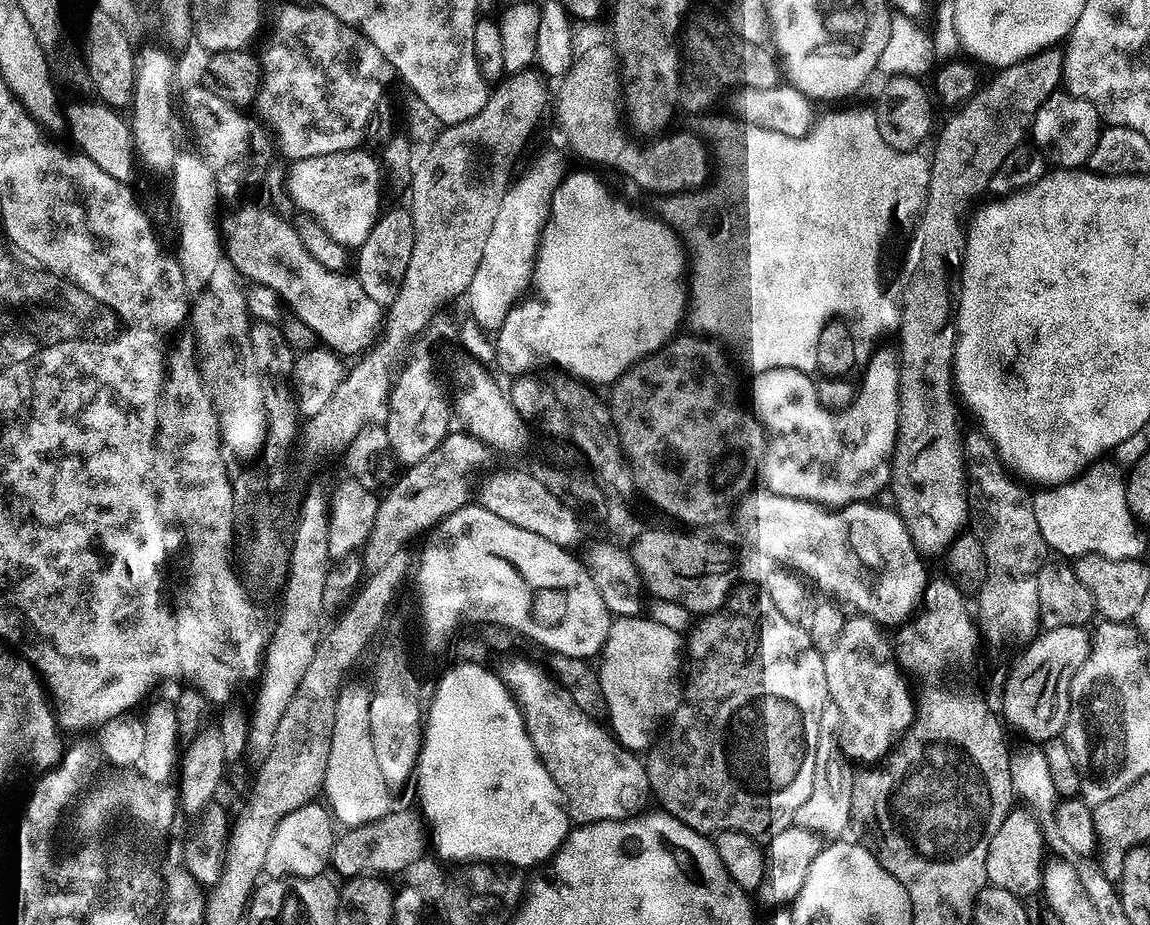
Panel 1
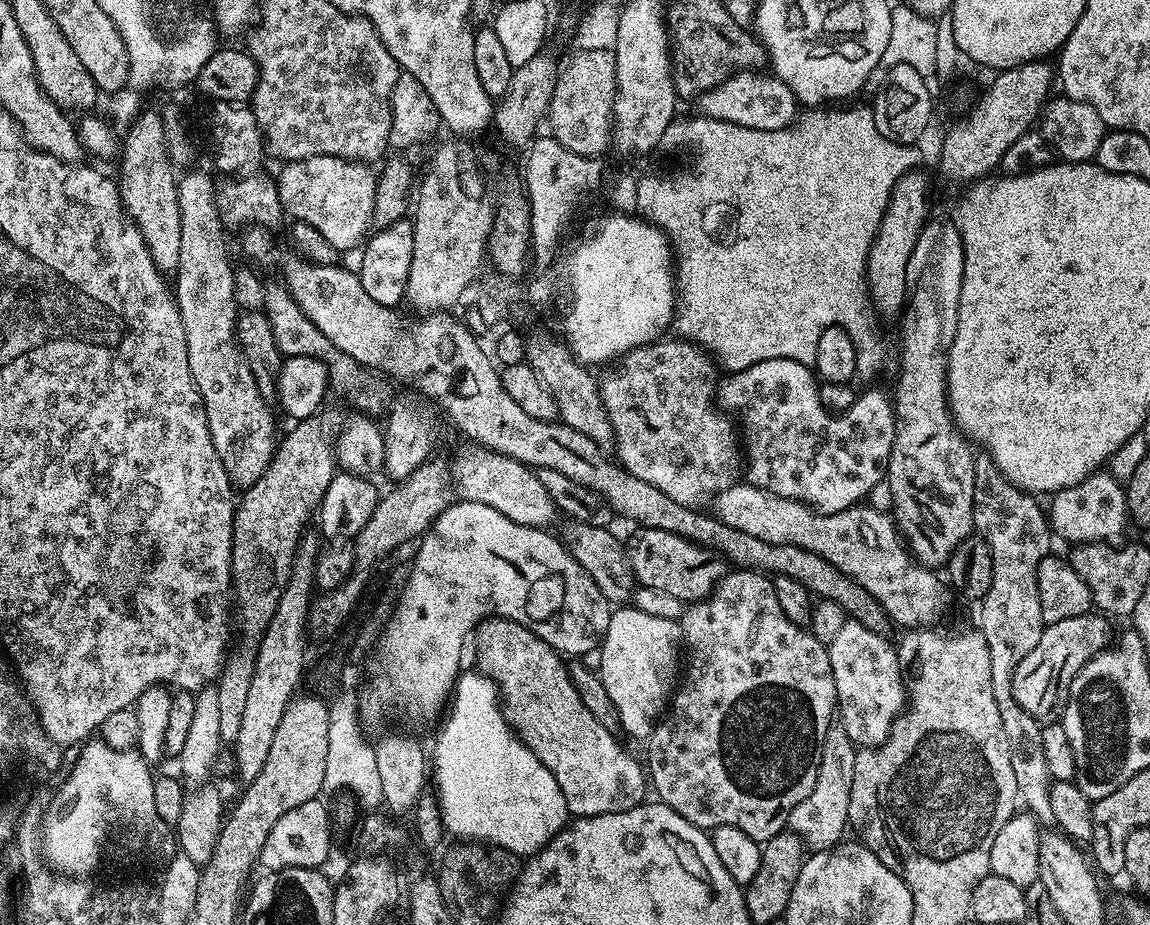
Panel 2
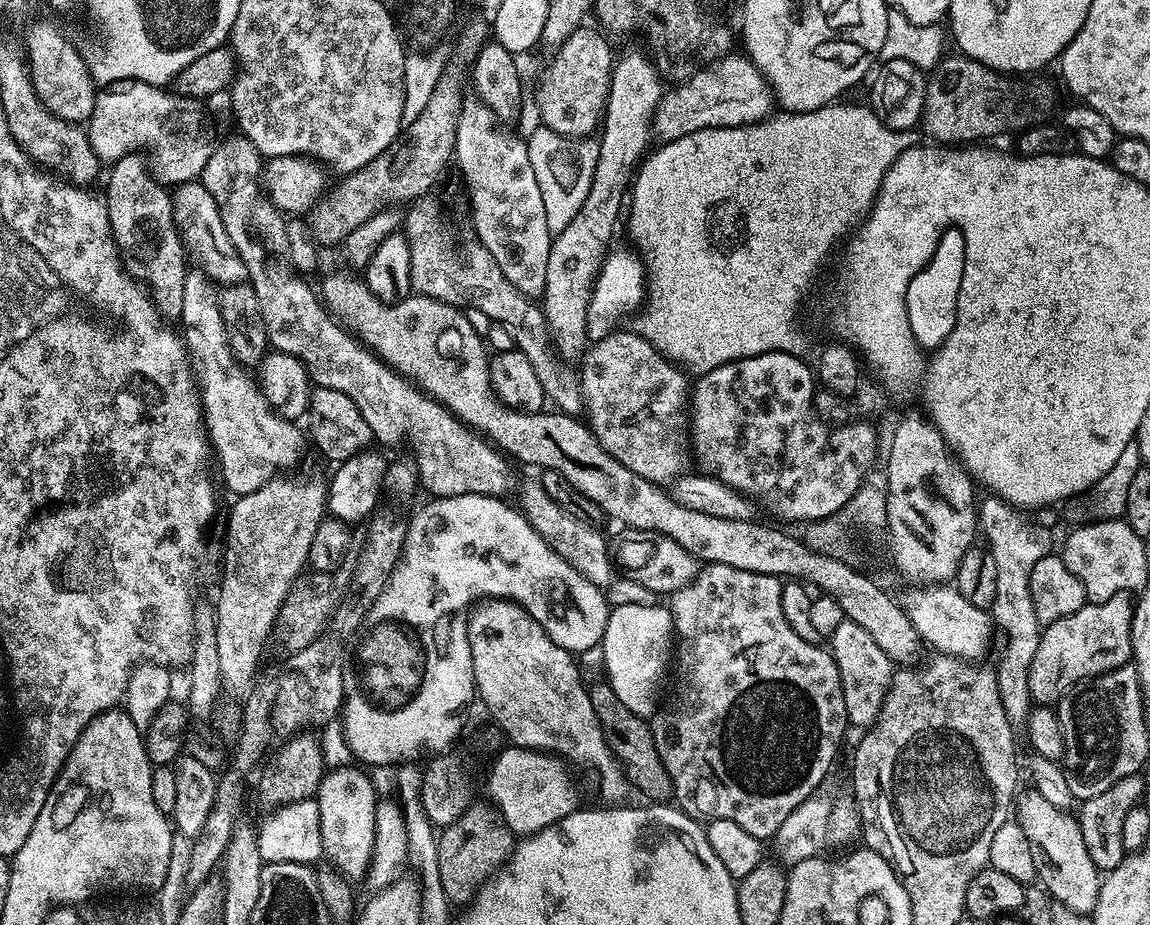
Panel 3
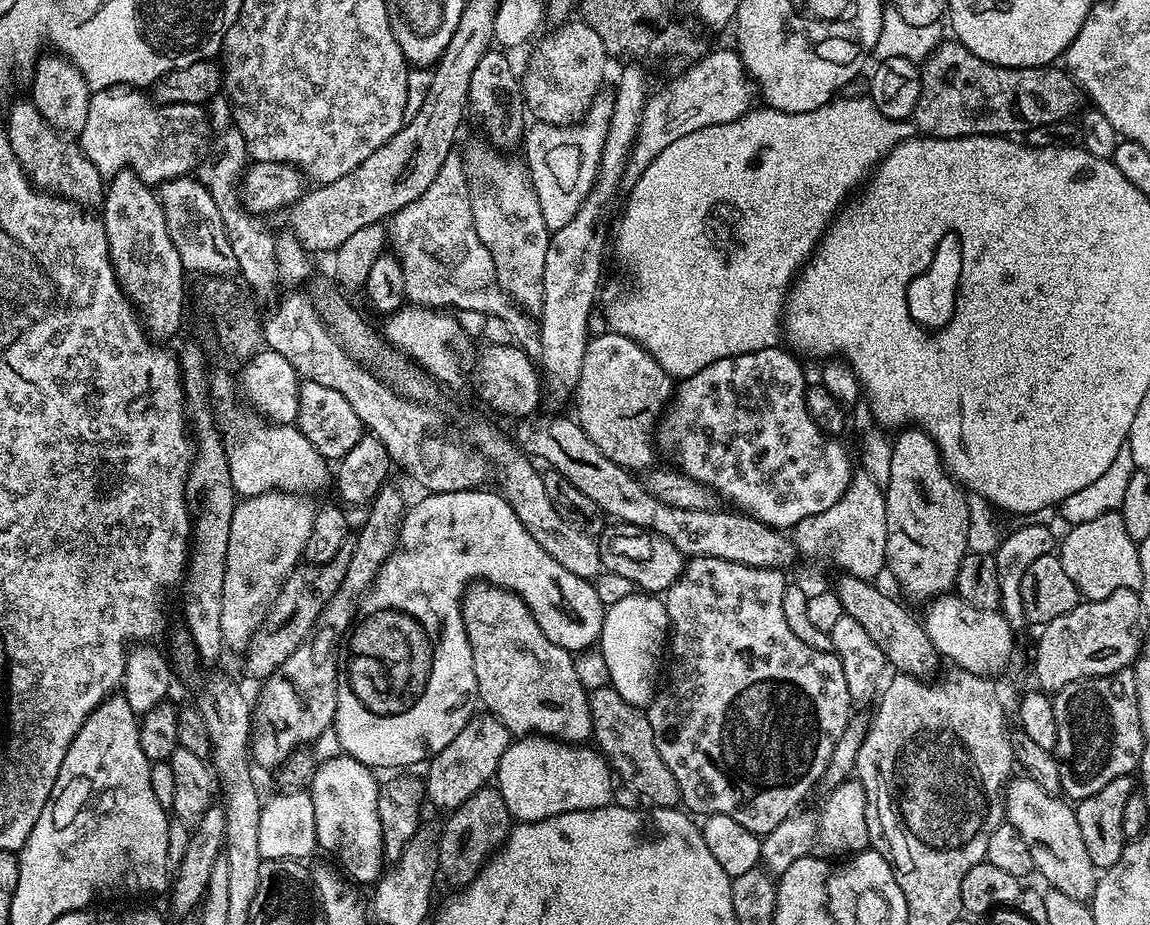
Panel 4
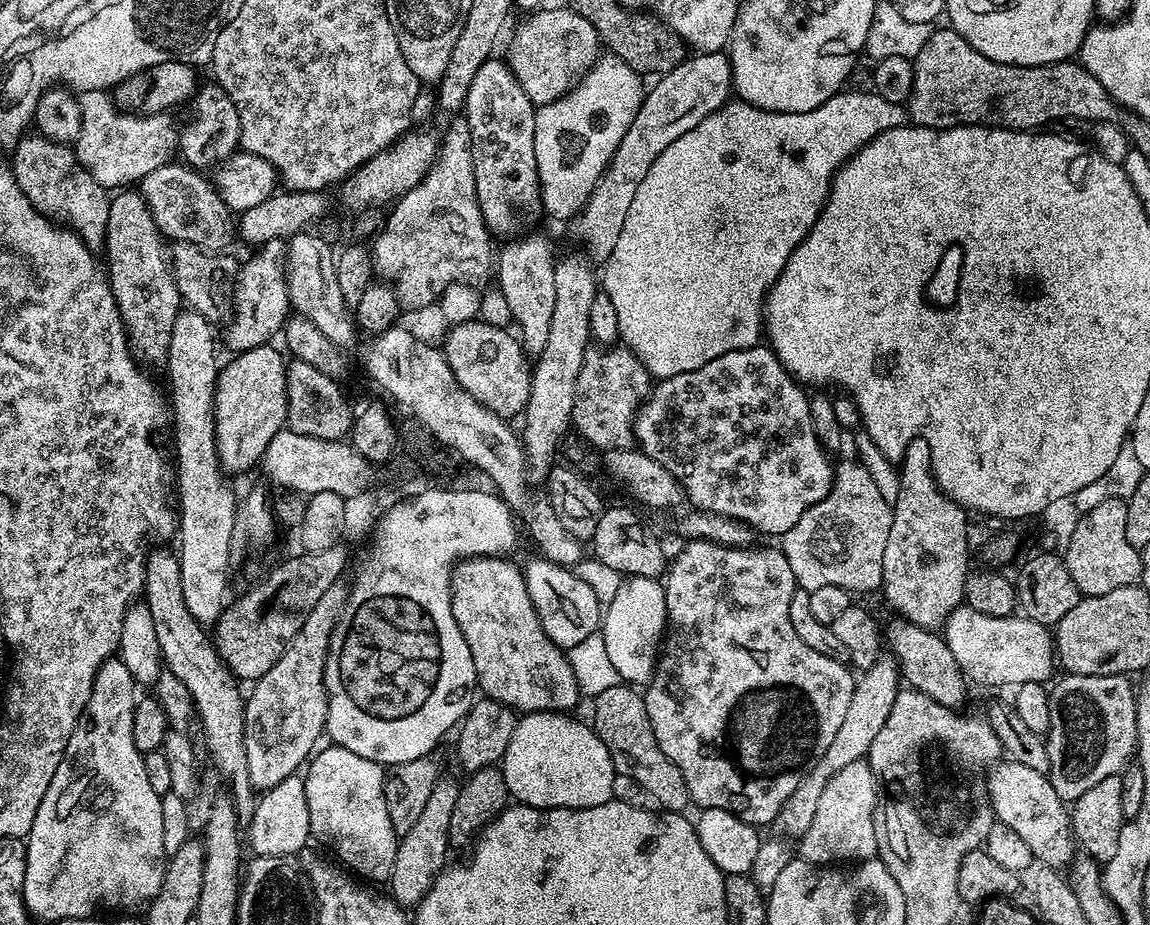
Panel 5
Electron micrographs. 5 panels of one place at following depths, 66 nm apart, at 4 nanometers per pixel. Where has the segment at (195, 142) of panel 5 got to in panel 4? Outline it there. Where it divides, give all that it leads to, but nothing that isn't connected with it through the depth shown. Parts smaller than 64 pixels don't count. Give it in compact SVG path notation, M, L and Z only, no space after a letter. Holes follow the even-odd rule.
M235 126L229 127L229 132L222 133L220 137L217 138L216 136L211 141L211 146L212 149L209 152L207 149L199 157L199 163L194 169L194 176L210 192L210 197L214 198L214 203L221 211L230 246L233 247L234 255L237 258L239 275L244 275L245 281L243 280L243 283L253 293L268 292L272 287L276 288L278 284L275 250L277 233L273 229L268 229L260 221L263 219L259 215L249 211L242 199L242 181L250 163L248 147L242 138L242 134Z

